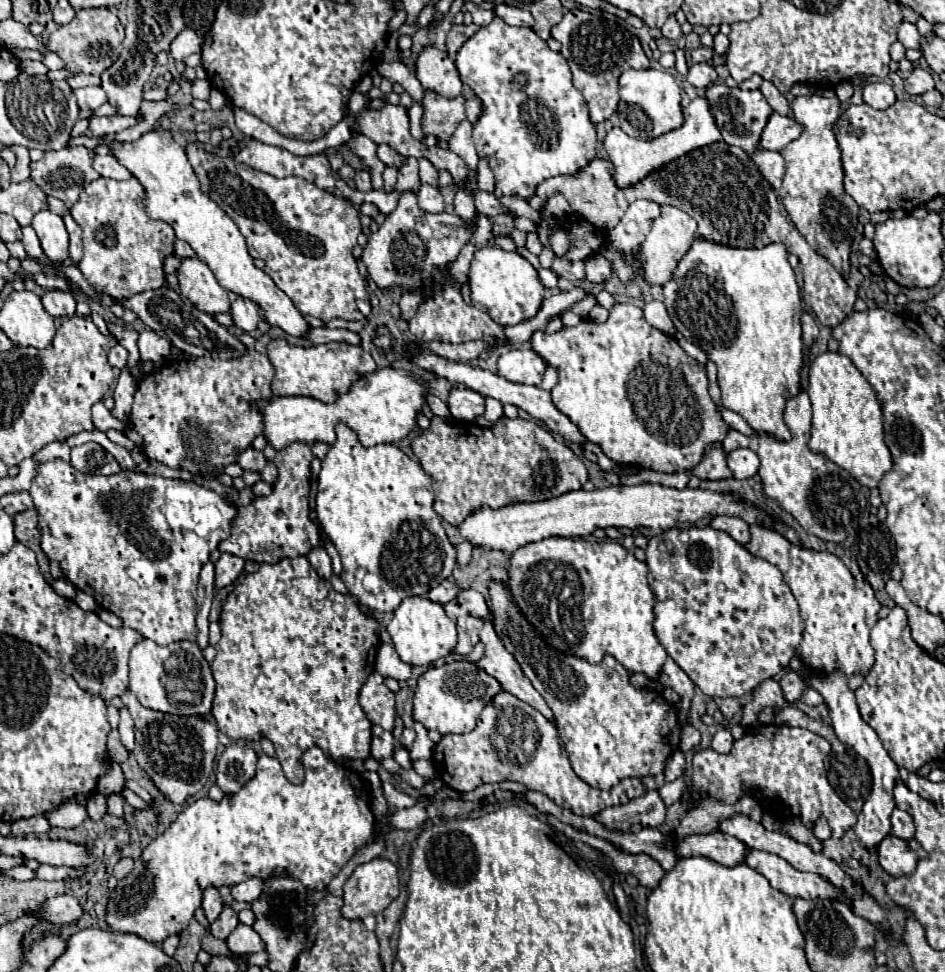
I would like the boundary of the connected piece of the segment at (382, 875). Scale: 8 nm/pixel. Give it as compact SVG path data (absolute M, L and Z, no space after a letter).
M386 858L360 864L344 884L344 918L358 918L382 912L400 892L398 866Z

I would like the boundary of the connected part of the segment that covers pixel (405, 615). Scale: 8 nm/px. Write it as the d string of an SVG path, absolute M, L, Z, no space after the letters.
M410 596L394 610L390 624L386 626L394 648L402 662L412 666L428 666L438 658L448 656L456 646L456 624L446 616L442 604L436 604L424 596Z

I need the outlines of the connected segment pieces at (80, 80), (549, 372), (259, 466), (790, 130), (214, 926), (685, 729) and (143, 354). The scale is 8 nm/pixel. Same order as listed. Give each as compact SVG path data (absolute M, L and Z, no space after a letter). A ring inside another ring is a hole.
M80 73L76 76L73 76L73 77L70 77L69 79L67 79L67 82L70 85L70 87L72 88L72 90L76 90L78 88L83 88L86 86L100 85L101 79L99 76Z
M548 366L546 368L546 372L544 372L544 376L542 376L542 382L540 382L540 388L542 390L552 390L554 386L556 386L556 382L558 382L558 374L556 374L556 370L552 368L552 366Z
M252 446L246 448L240 458L238 458L238 464L244 468L244 470L250 470L250 472L262 472L264 466L266 466L266 458L260 450L254 450Z
M774 112L770 116L766 128L764 128L764 134L762 134L762 140L760 140L760 148L782 152L784 146L788 142L796 140L800 134L802 134L802 126L794 118L780 116L780 114Z
M224 904L220 916L210 924L210 932L216 936L216 938L222 938L226 940L228 934L238 926L238 914L228 906Z
M689 724L681 726L679 749L683 753L693 750L700 744L700 741L701 741L701 734L698 730L696 730Z
M144 330L138 338L138 348L140 348L140 358L144 362L148 360L158 362L158 360L164 360L172 352L172 342L158 336L154 330Z

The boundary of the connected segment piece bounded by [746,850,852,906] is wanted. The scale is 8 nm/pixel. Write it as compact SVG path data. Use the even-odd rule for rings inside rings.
M750 850L746 856L746 864L760 874L764 874L770 884L784 892L790 898L830 898L852 904L848 896L844 896L842 888L836 888L832 882L824 880L820 874L814 872L800 872L792 864L788 864L784 858L762 852L762 850Z

